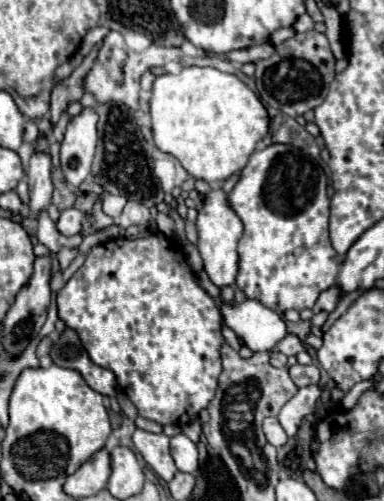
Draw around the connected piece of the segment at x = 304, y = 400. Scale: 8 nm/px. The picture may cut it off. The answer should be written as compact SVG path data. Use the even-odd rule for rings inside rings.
M307 386L307 388L301 388L285 406L283 410L279 412L279 424L283 426L283 430L287 432L287 436L295 436L297 434L297 428L301 424L301 418L311 414L313 408L315 408L315 402L319 398L319 390L317 386Z

